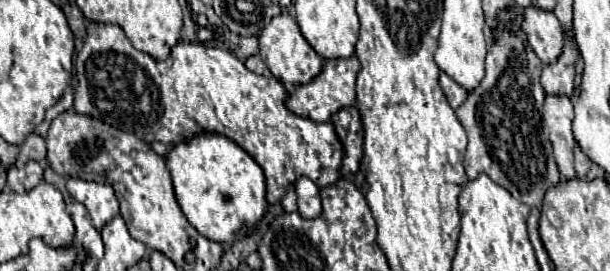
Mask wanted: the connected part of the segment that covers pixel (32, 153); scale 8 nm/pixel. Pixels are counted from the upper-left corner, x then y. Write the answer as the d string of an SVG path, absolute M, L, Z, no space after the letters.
M32 133L26 143L20 147L20 155L16 161L16 167L22 169L22 165L26 165L26 161L42 161L46 159L46 141L44 137L40 137L38 133Z

